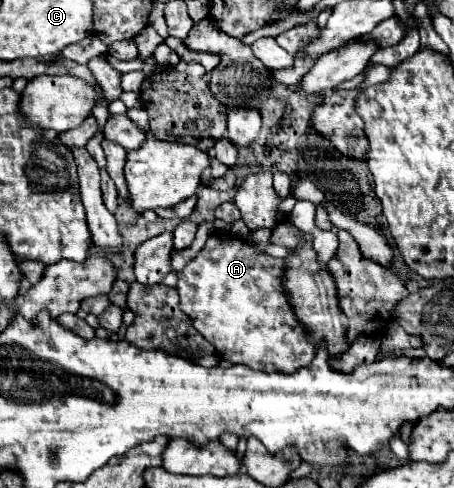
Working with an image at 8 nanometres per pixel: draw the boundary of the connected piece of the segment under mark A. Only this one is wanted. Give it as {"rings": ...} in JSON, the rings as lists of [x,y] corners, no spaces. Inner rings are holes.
{"rings":[[[210,236],[200,254],[178,272],[180,310],[214,344],[220,358],[260,372],[292,374],[312,362],[316,348],[308,344],[306,330],[296,324],[282,290],[282,266],[280,258],[260,252],[240,238]]]}

